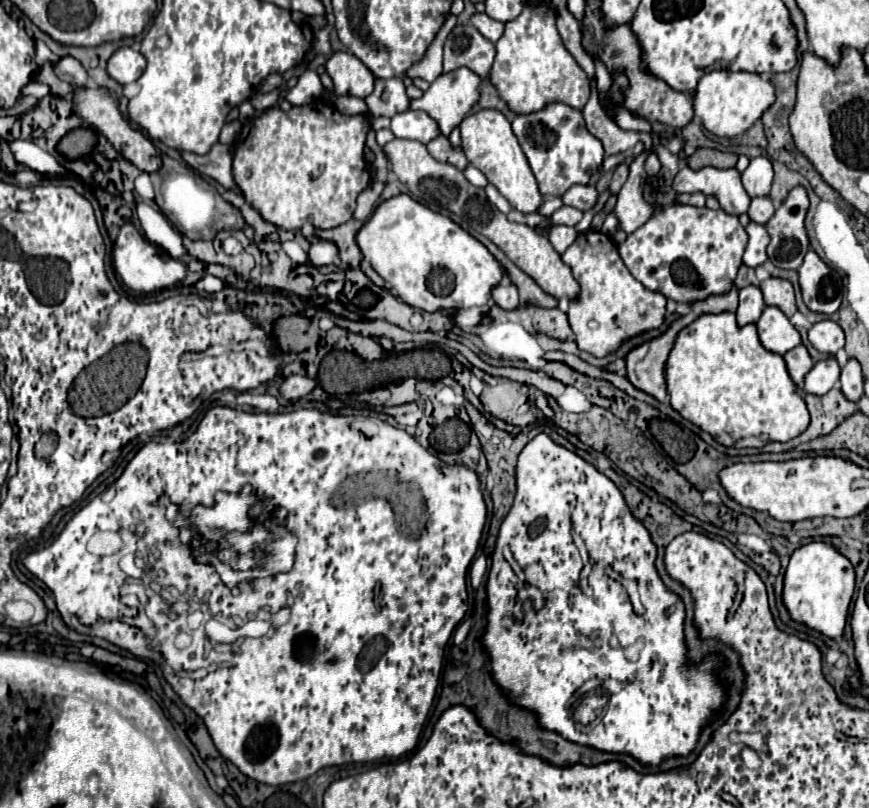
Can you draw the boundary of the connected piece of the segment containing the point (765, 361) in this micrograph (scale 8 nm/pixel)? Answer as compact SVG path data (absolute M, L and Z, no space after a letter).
M734 312L702 314L690 326L682 328L666 360L666 386L672 408L704 432L712 434L724 446L762 448L772 440L786 442L808 426L808 410L796 394L796 384L788 376L784 358L766 350L756 334L756 324L738 326Z

